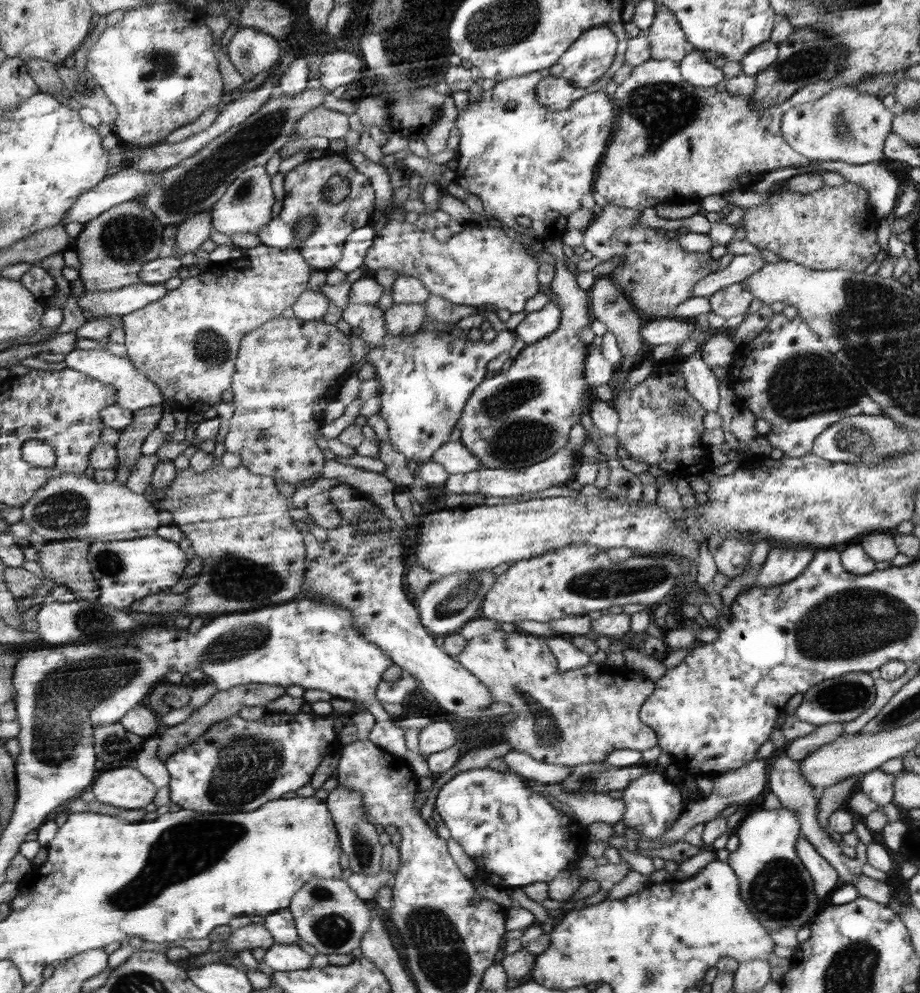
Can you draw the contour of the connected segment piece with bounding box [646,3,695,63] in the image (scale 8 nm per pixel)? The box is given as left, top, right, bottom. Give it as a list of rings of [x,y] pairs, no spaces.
[[[657,4],[654,22],[646,31],[652,58],[673,60],[679,63],[686,53],[692,52],[694,45],[686,38],[674,13],[666,5]]]

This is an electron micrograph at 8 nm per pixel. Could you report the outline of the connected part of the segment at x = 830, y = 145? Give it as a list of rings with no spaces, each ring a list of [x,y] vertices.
[[[847,84],[832,89],[818,100],[796,106],[786,105],[781,131],[786,142],[809,160],[870,164],[884,158],[884,139],[892,132],[893,118],[898,114],[890,112],[881,97],[868,96]]]

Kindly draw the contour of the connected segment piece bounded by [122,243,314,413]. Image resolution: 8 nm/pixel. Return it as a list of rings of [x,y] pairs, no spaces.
[[[259,244],[256,248],[250,248],[246,252],[245,263],[213,263],[211,268],[200,272],[197,276],[189,276],[182,280],[178,288],[169,290],[158,301],[149,304],[145,308],[138,310],[132,314],[128,314],[122,318],[123,330],[125,332],[125,347],[127,348],[128,356],[135,363],[137,369],[142,374],[148,375],[159,388],[161,393],[165,395],[168,400],[173,400],[187,413],[203,413],[210,408],[217,408],[219,402],[222,401],[222,392],[228,390],[233,384],[233,377],[236,375],[237,358],[240,356],[241,341],[245,336],[256,330],[266,322],[274,318],[282,317],[282,313],[287,308],[293,307],[293,304],[298,300],[298,297],[308,290],[308,278],[314,269],[306,263],[306,260],[301,256],[300,252],[296,250],[284,250],[280,248],[273,248]]]

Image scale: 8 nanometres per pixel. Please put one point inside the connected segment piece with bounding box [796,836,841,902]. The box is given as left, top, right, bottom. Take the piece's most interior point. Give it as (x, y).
(825, 877)

